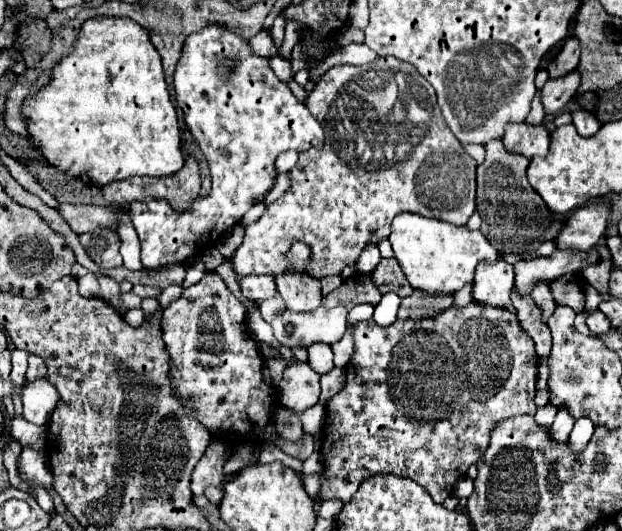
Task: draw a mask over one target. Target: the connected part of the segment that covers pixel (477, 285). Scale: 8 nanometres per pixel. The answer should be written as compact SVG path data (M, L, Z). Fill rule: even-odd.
M498 257L494 263L480 263L476 267L472 297L478 303L514 311L510 301L512 285L514 285L514 267L506 263L502 257Z

